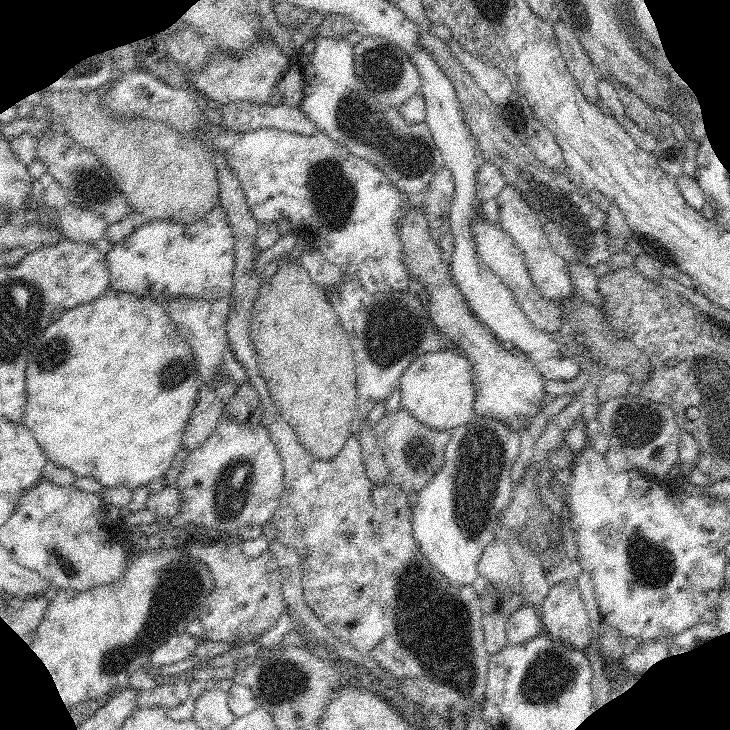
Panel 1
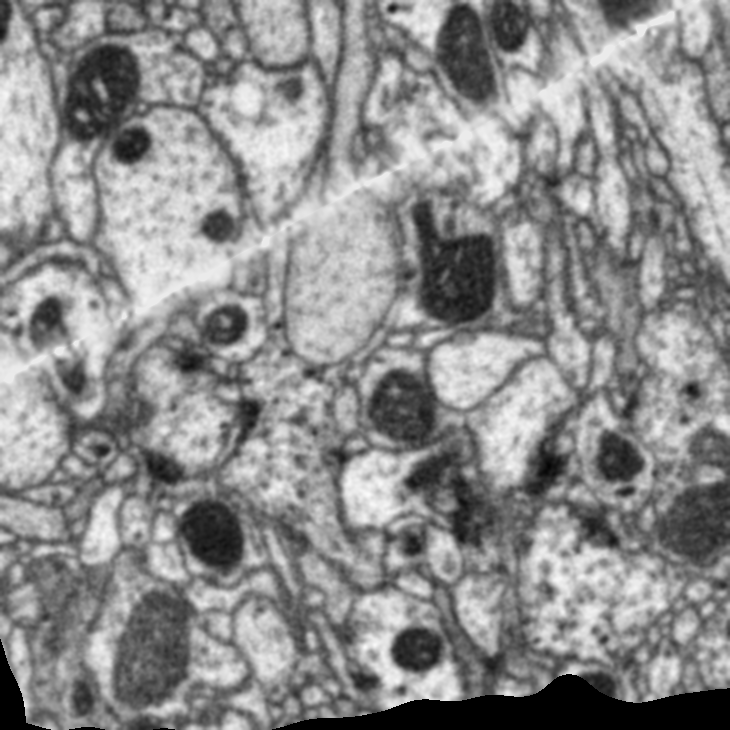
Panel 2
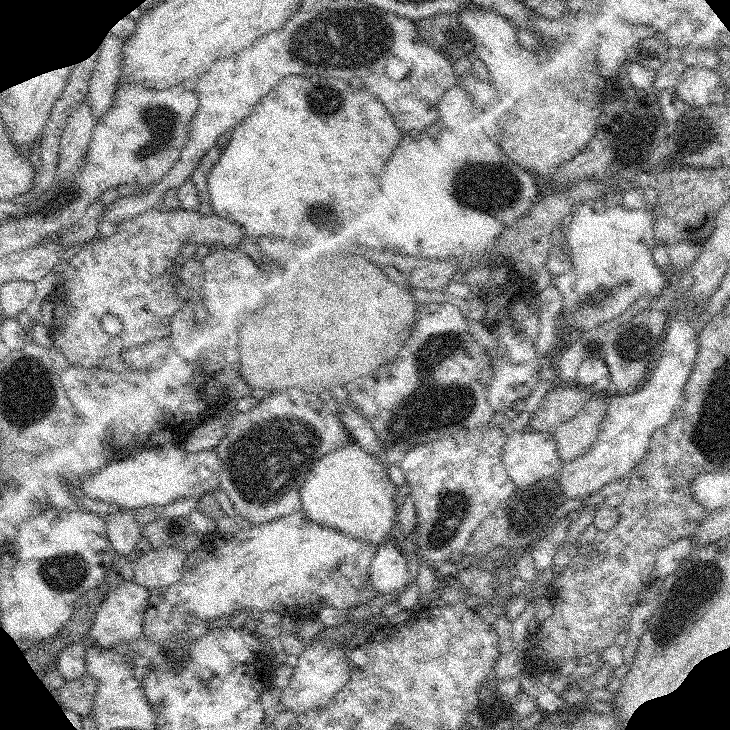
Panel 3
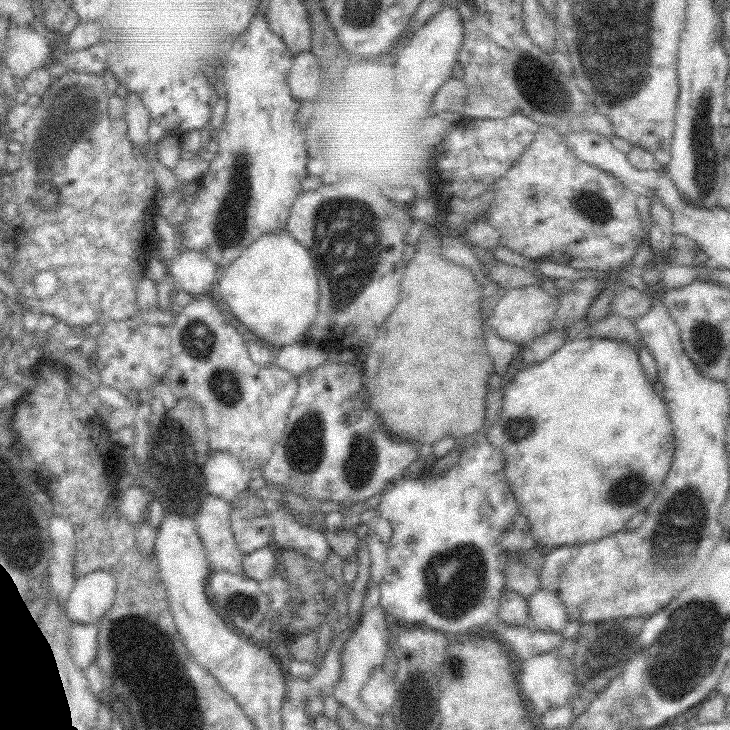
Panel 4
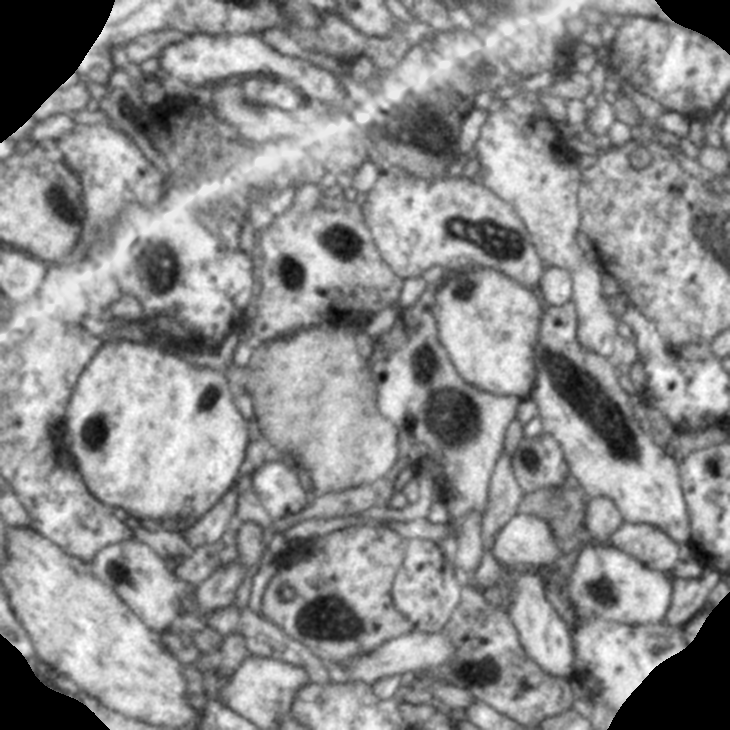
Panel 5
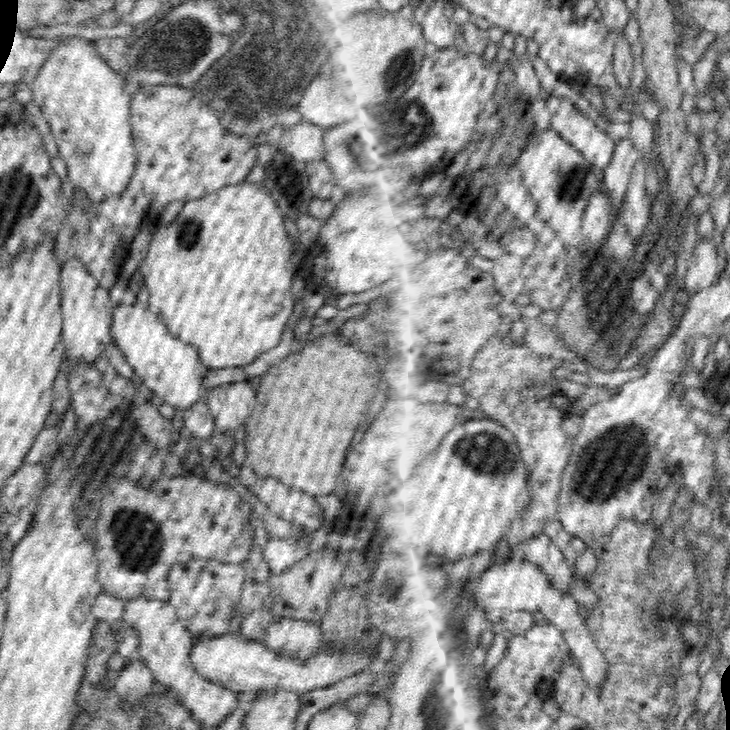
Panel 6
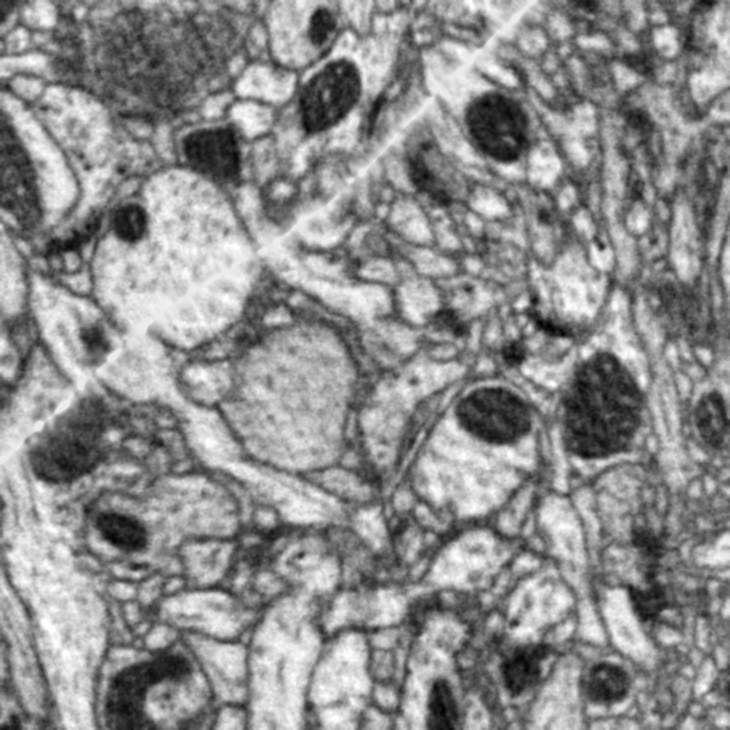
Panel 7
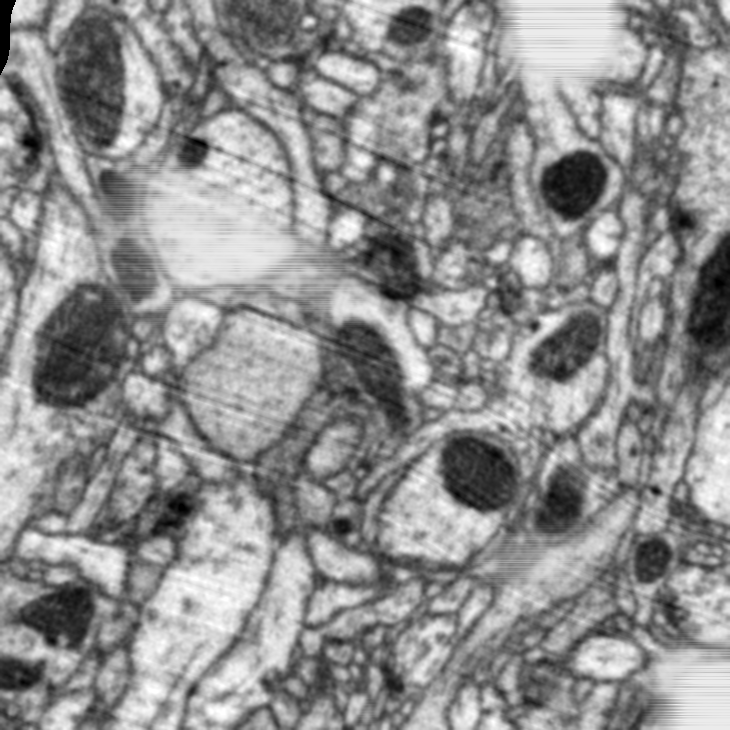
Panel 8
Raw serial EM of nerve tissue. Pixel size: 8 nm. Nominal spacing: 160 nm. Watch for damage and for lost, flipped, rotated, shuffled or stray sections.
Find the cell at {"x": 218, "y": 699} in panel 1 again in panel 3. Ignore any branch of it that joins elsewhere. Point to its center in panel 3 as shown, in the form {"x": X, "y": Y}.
{"x": 13, "y": 298}

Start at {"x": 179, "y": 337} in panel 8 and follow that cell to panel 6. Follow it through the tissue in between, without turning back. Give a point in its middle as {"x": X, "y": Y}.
{"x": 232, "y": 404}

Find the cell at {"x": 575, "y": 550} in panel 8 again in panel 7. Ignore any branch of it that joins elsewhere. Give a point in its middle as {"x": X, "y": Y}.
{"x": 553, "y": 725}

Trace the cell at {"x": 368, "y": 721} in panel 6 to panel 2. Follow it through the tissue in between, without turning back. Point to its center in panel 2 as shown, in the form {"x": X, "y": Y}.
{"x": 445, "y": 561}

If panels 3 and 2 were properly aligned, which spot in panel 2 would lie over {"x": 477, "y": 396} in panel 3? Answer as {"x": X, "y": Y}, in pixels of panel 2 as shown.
{"x": 484, "y": 204}

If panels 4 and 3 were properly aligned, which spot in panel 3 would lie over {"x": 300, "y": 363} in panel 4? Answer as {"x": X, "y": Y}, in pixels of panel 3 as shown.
{"x": 390, "y": 447}

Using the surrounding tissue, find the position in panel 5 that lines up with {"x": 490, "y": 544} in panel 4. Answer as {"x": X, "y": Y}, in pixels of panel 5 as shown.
{"x": 146, "y": 312}

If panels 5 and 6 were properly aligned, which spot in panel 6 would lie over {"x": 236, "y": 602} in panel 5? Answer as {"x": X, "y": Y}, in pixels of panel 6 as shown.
{"x": 114, "y": 439}

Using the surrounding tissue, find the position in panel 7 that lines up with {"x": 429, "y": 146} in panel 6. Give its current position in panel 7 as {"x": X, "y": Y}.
{"x": 360, "y": 105}

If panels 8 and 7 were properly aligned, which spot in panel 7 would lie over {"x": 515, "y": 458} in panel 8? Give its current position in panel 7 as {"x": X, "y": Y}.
{"x": 534, "y": 392}

